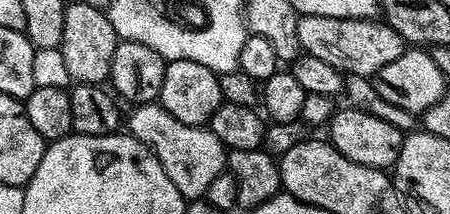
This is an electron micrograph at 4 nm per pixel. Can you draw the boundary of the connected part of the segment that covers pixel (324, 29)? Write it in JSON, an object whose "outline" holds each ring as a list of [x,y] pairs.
{"outline":[[[300,16],[296,22],[296,37],[307,55],[322,58],[322,62],[330,62],[330,66],[348,76],[375,77],[382,66],[394,62],[394,58],[398,58],[406,50],[403,37],[386,23],[376,20]]]}

